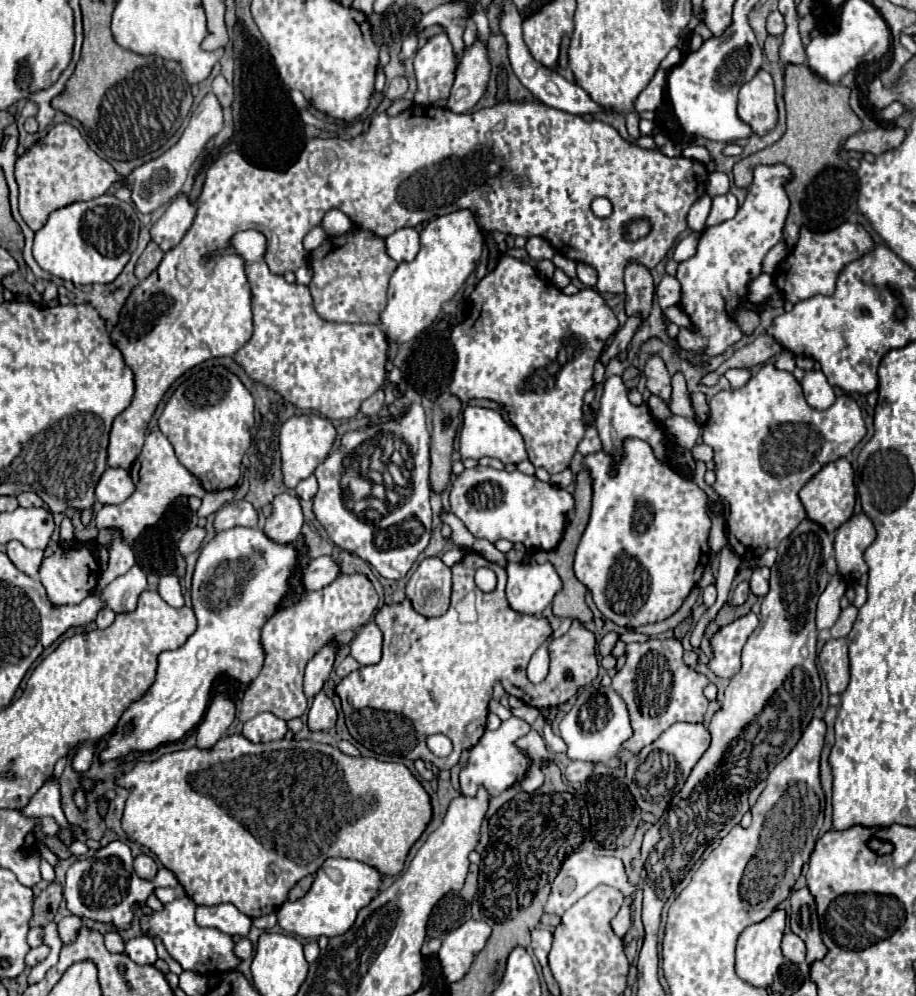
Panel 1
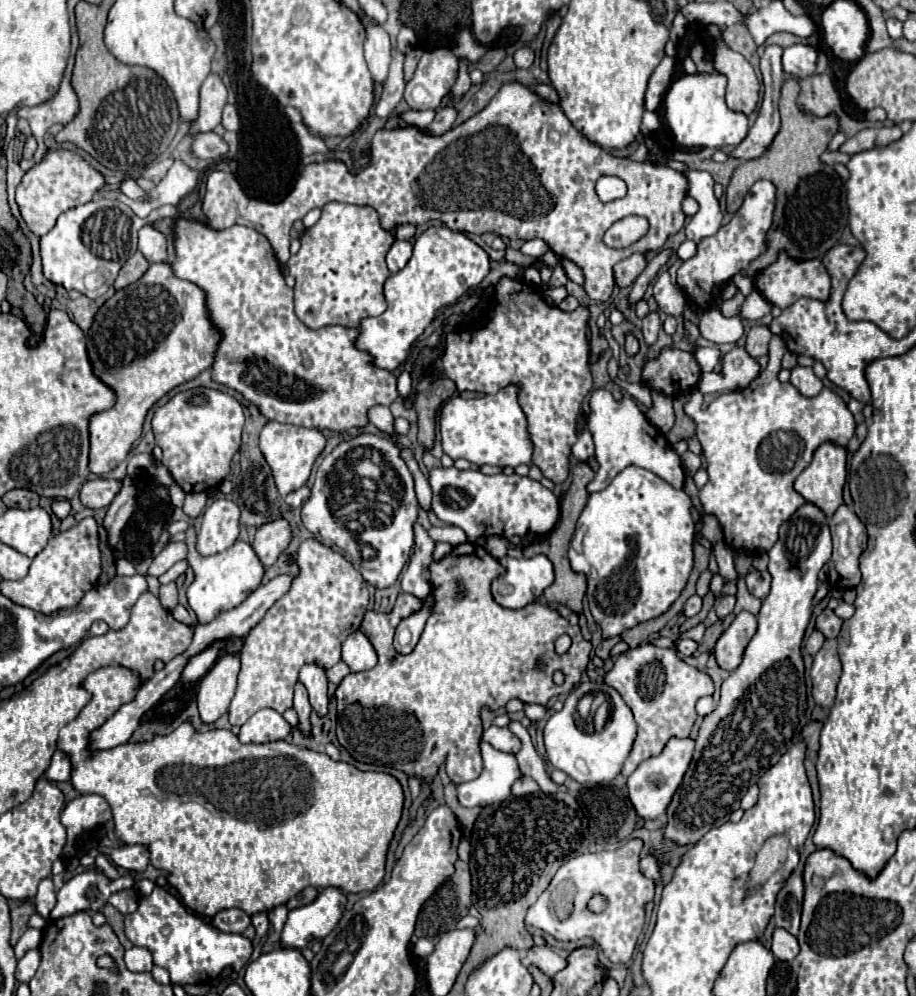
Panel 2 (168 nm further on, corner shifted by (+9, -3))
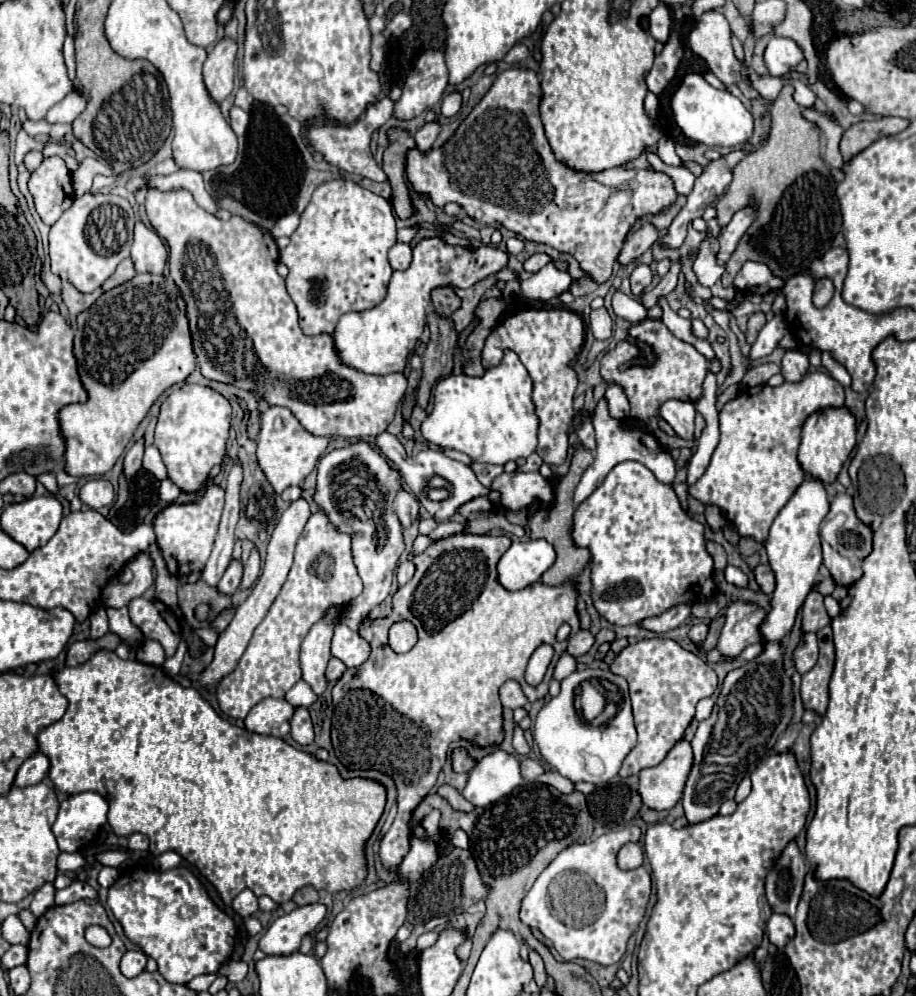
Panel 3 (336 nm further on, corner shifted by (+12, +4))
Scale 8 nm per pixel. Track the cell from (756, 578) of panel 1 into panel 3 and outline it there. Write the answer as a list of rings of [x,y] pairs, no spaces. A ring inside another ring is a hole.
[[[759,564],[759,566],[755,566],[753,574],[755,574],[755,582],[761,586],[761,590],[763,590],[767,596],[771,596],[773,588],[775,588],[775,576],[773,576],[773,570],[769,568],[769,564]]]

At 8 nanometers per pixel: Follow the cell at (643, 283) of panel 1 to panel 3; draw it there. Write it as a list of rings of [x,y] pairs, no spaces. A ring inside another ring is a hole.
[[[647,224],[643,228],[639,228],[637,232],[629,234],[627,236],[627,242],[625,242],[625,246],[623,246],[623,250],[621,250],[619,258],[617,258],[619,264],[621,266],[627,266],[627,264],[635,262],[643,252],[647,252],[655,244],[657,236],[659,234],[657,234],[657,230],[651,224]]]

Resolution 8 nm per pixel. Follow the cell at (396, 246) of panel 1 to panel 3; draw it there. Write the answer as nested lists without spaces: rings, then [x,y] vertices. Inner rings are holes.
[[[397,242],[395,246],[391,246],[389,250],[389,264],[393,270],[405,270],[411,264],[411,246]]]

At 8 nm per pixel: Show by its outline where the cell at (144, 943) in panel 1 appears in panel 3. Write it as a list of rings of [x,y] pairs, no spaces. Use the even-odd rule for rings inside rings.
[[[127,950],[121,958],[121,974],[125,978],[135,978],[145,970],[147,956],[141,950]]]

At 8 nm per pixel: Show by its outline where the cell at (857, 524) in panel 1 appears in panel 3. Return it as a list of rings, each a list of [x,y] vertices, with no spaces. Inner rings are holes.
[[[837,494],[835,500],[830,503],[830,510],[820,528],[820,539],[823,554],[823,565],[831,572],[835,584],[851,586],[861,576],[861,560],[871,550],[871,530],[855,516],[853,500],[847,494]],[[843,536],[859,536],[855,542],[845,542]]]

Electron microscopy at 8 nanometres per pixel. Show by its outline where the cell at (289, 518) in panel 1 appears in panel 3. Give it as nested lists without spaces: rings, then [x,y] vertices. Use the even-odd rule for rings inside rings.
[[[253,548],[251,550],[251,556],[249,556],[249,560],[247,560],[247,564],[245,564],[245,574],[243,574],[243,580],[241,580],[241,590],[243,588],[251,588],[253,586],[253,582],[257,580],[257,576],[259,576],[259,570],[261,570],[261,556],[259,556],[259,550],[257,548]]]

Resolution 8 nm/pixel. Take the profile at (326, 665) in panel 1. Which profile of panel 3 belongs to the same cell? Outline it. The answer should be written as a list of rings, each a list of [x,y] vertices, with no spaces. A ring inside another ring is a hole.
[[[295,708],[295,714],[291,718],[291,736],[301,746],[313,742],[313,722],[307,708]]]

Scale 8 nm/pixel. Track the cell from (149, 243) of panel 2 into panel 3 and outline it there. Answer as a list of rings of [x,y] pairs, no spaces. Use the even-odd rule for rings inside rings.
[[[141,220],[135,224],[131,260],[135,262],[137,272],[153,272],[153,274],[161,274],[167,262],[165,244],[157,236],[157,232],[153,232],[153,228],[147,228]]]

